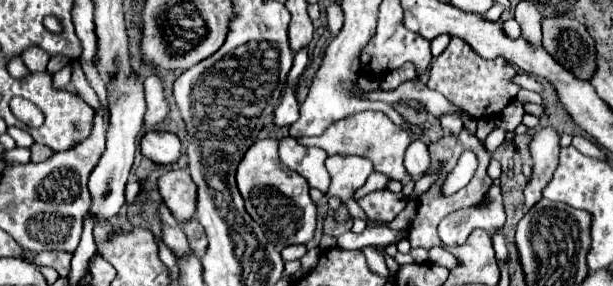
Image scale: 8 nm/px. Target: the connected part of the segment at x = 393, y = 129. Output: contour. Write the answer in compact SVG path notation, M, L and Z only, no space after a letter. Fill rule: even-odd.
M365 110L359 114L351 114L343 120L337 120L335 124L331 124L321 136L299 136L297 138L299 144L303 146L317 146L323 148L327 152L327 156L363 156L367 160L373 162L375 172L381 172L393 180L399 180L401 184L409 184L411 176L407 176L407 170L403 166L403 154L407 150L407 146L411 144L409 134L395 126L387 114L383 112L373 112L373 110Z

